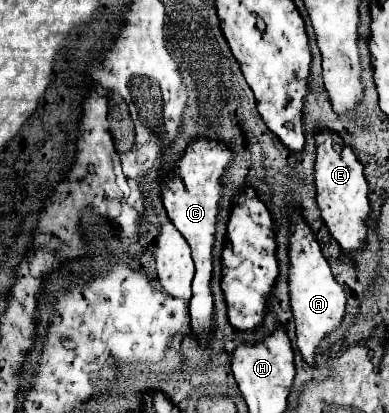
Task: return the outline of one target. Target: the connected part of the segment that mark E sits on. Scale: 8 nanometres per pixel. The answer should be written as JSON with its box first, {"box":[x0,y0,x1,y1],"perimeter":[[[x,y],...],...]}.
{"box":[315,130,371,256],"perimeter":[[[329,130],[317,134],[317,162],[315,162],[315,186],[317,186],[317,204],[321,216],[339,242],[345,256],[363,252],[367,242],[367,220],[371,214],[369,204],[369,186],[363,174],[363,164],[355,158],[349,146],[343,144],[341,136]]]}

